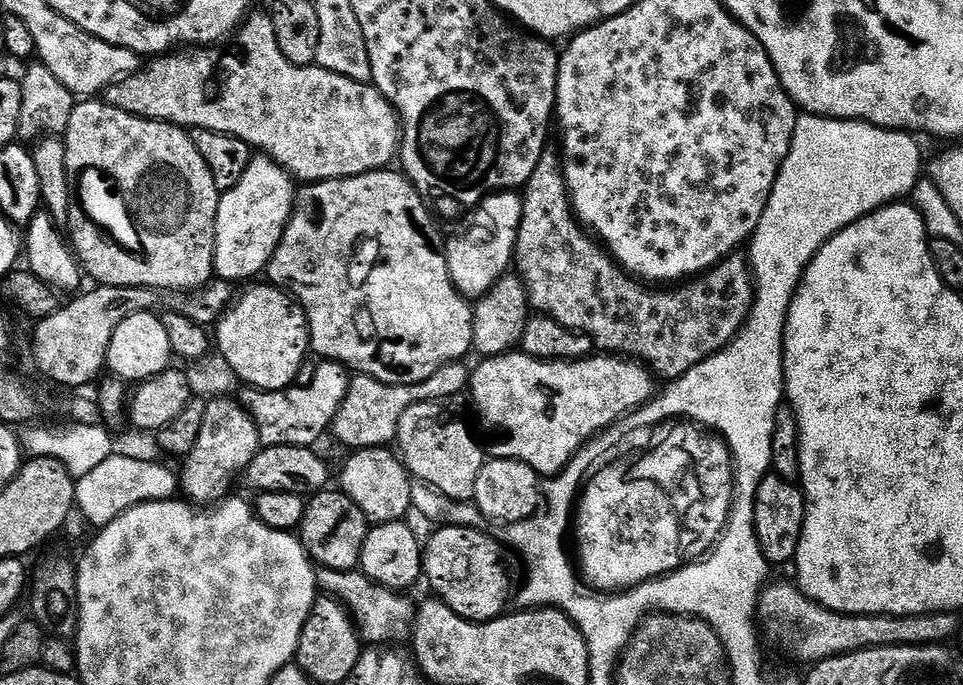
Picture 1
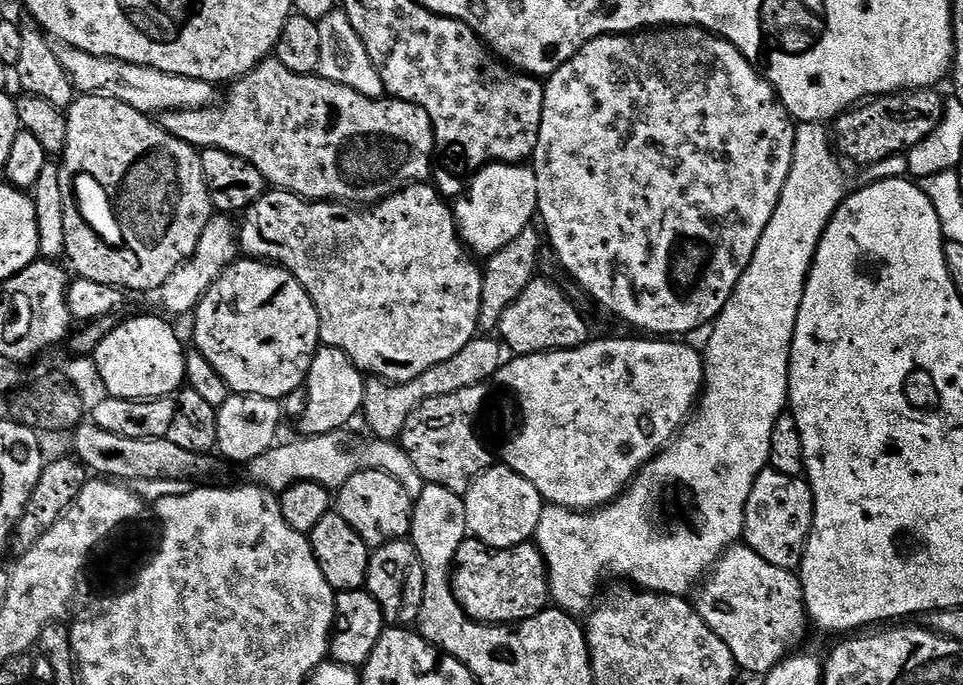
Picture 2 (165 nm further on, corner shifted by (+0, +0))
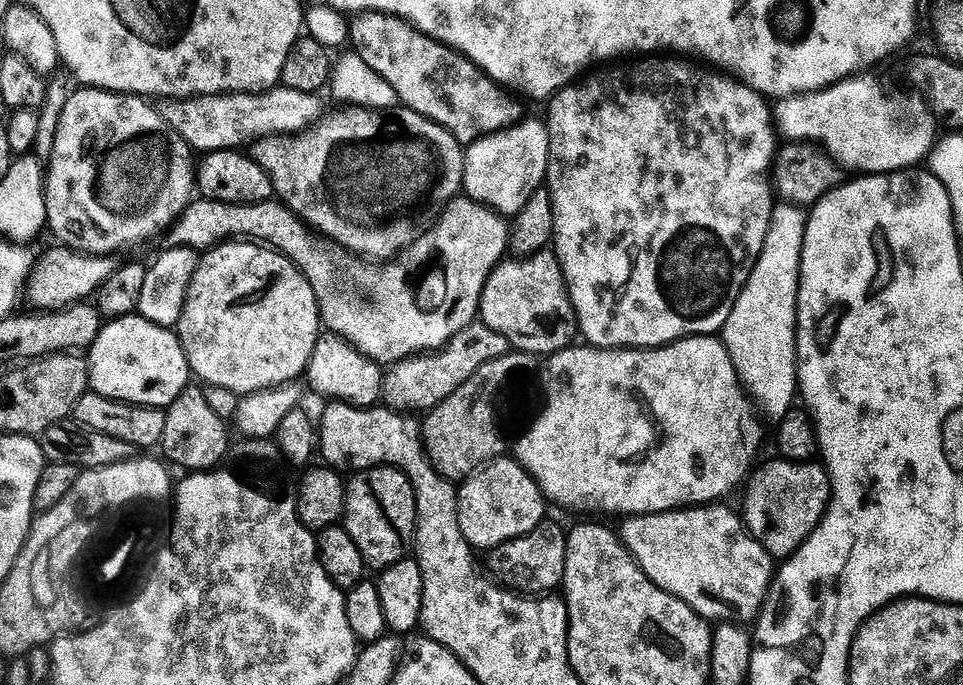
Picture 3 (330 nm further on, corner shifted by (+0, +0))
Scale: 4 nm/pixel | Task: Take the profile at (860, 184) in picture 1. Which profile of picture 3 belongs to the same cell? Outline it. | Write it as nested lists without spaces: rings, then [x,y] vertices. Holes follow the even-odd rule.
[[[777,203],[772,210],[772,221],[770,222],[770,230],[766,234],[766,242],[762,246],[762,254],[758,258],[758,262],[754,266],[754,270],[750,274],[750,278],[746,282],[746,286],[742,290],[742,294],[738,298],[738,302],[734,306],[734,310],[730,314],[728,321],[724,323],[722,329],[722,339],[724,341],[724,349],[728,351],[728,356],[732,359],[732,365],[736,367],[736,374],[740,377],[740,383],[754,399],[760,403],[760,408],[766,415],[772,419],[772,422],[778,422],[787,412],[793,411],[795,401],[798,396],[798,385],[796,382],[796,299],[798,298],[798,290],[800,289],[800,263],[802,262],[802,250],[804,249],[804,235],[806,234],[806,226],[808,218],[803,207],[794,204]]]

